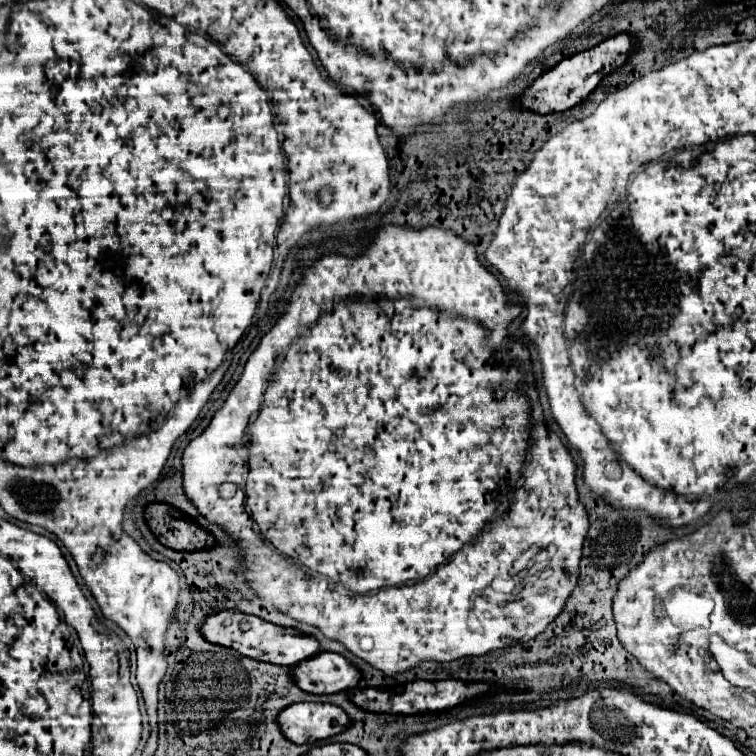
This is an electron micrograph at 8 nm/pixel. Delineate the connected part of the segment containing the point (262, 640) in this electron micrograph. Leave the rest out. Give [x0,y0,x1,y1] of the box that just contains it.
[200,610,320,666]

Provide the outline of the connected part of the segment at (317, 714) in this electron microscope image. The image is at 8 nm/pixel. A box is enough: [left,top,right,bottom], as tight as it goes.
[278,702,350,744]

